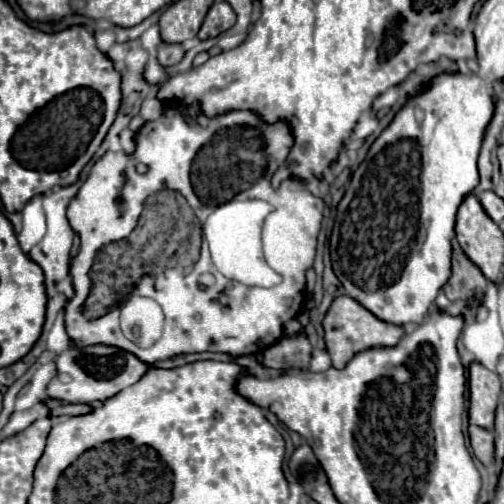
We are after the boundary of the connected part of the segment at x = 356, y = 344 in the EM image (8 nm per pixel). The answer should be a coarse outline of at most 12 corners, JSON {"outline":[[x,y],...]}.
{"outline":[[349,296],[323,318],[335,368],[363,350],[391,348],[403,326]]}

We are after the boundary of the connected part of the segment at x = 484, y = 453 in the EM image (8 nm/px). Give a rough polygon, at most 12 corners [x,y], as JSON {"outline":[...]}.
{"outline":[[469,426],[469,442],[483,466],[493,464],[493,432]]}

